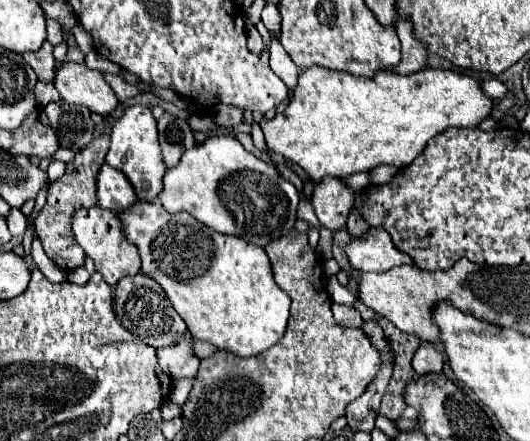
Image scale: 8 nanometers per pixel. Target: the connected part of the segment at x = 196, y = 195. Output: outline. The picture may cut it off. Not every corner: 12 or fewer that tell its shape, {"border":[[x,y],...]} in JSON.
{"border":[[233,136],[167,170],[159,200],[263,248],[299,194]]}

